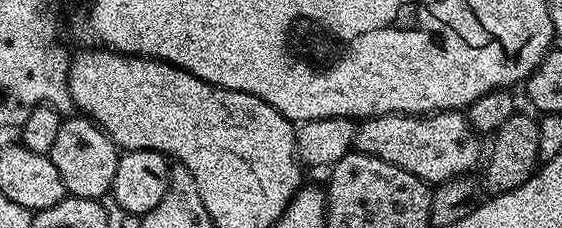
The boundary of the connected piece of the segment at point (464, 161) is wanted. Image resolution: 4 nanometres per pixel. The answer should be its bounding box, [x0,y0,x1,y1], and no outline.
[355,110,481,185]

